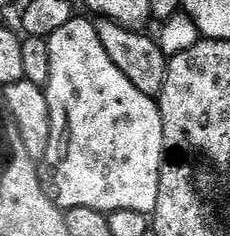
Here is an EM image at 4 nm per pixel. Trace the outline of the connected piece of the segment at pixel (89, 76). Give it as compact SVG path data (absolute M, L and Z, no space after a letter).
M74 17L70 21L66 21L66 25L62 25L62 29L58 29L58 33L54 33L47 39L50 49L50 81L46 88L46 94L50 105L50 121L53 132L64 131L65 137L68 138L64 143L64 148L60 151L60 160L56 163L56 176L52 179L53 188L51 187L51 190L54 192L57 207L64 211L78 209L79 207L82 209L98 209L105 213L111 213L118 209L134 209L138 213L151 216L158 205L158 185L160 184L160 170L164 160L164 134L162 133L160 104L153 96L139 91L123 75L122 69L118 69L118 65L114 65L114 61L110 61L106 49L102 49L102 41L98 41L95 22L91 18L88 19Z

